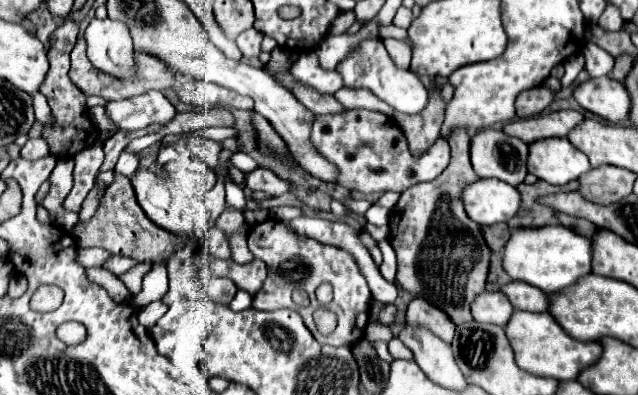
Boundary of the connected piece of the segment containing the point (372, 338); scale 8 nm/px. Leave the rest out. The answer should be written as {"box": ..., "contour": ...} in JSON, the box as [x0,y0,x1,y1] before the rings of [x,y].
{"box":[364,320,392,348],"contour":[[[372,320],[364,332],[366,340],[370,342],[370,346],[374,348],[376,342],[390,342],[392,340],[392,330],[384,330],[386,326],[380,320]]]}

